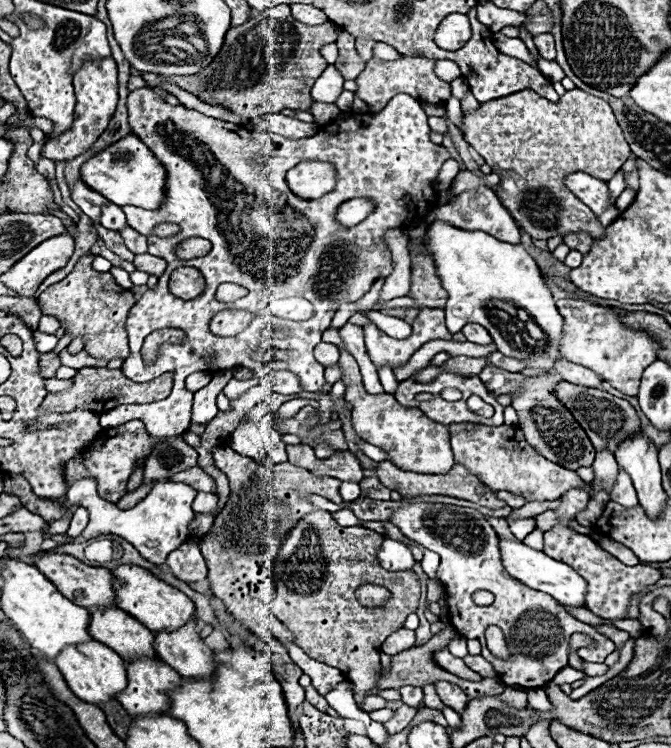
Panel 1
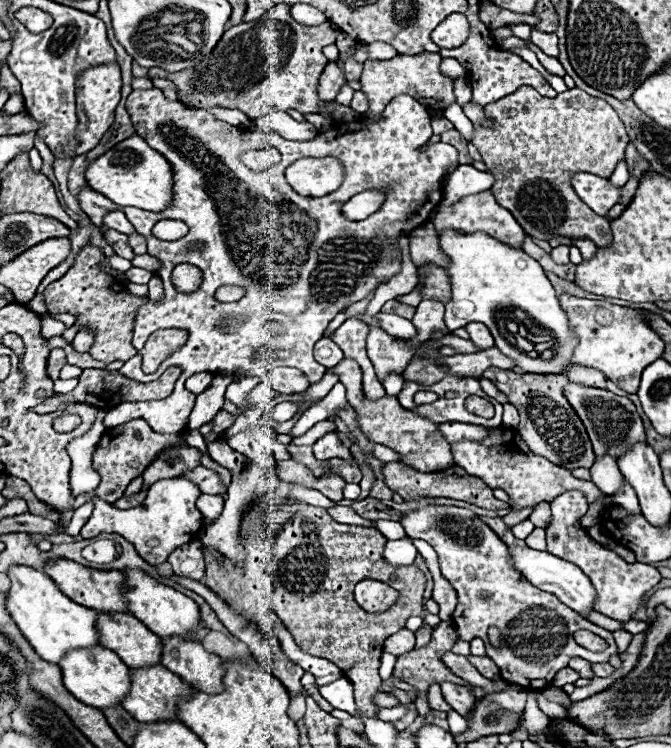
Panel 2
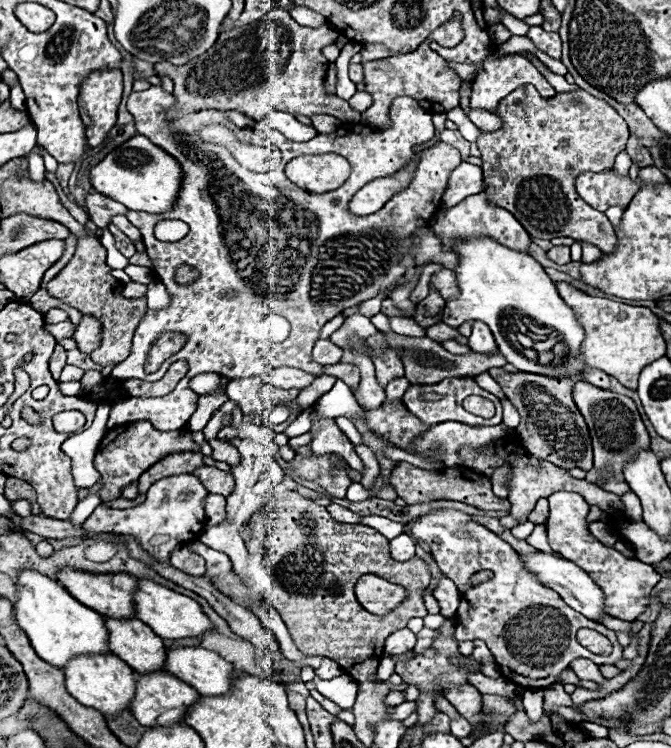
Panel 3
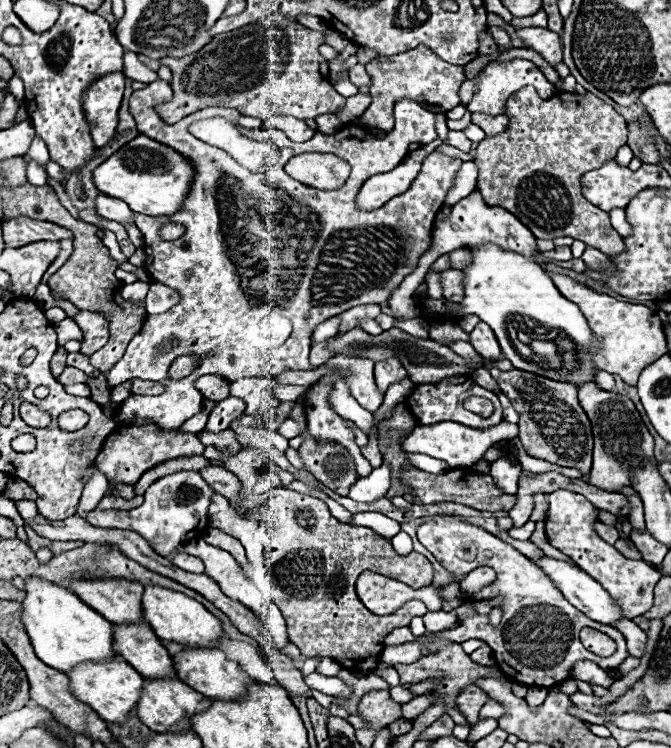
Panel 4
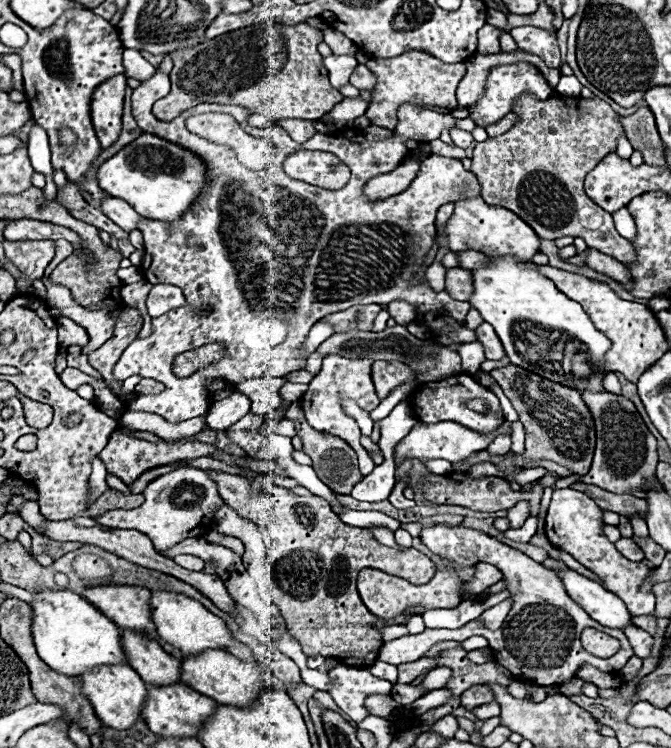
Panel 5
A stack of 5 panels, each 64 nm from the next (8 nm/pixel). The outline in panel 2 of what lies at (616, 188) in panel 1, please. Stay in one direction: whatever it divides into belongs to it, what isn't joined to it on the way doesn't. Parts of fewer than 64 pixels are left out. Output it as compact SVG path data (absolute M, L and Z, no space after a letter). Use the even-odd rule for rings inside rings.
M620 160L620 164L616 164L618 168L612 172L612 176L610 176L610 180L612 180L612 184L614 186L624 186L626 184L626 180L628 180L628 166L626 166L626 160Z

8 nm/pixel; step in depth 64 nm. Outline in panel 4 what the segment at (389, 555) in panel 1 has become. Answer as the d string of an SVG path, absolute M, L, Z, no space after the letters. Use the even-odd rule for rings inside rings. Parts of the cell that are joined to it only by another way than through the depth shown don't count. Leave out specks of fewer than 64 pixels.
M398 532L394 538L392 538L392 546L394 550L400 554L400 556L406 556L408 552L412 552L412 538L406 534L406 532Z

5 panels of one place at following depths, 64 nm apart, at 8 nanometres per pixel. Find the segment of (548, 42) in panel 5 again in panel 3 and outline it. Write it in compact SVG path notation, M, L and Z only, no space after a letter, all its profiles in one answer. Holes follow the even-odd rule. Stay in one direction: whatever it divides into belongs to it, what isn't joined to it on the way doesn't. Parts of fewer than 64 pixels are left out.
M530 26L526 36L534 42L534 46L542 52L546 52L550 58L560 60L560 36L556 32L544 32L540 26Z

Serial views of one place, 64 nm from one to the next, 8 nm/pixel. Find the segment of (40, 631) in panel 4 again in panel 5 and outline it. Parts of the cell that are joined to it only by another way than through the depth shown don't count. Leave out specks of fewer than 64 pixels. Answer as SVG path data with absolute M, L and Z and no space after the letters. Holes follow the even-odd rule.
M44 590L38 592L36 600L30 604L34 608L32 632L36 640L36 650L54 672L66 676L80 676L98 666L128 664L128 656L120 640L120 626L104 616L86 598L70 590Z

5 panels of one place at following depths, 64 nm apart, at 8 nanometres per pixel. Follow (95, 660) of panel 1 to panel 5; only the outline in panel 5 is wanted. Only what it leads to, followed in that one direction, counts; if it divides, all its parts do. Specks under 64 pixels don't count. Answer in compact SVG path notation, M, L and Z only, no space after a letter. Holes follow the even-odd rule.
M116 664L108 668L94 668L86 672L82 678L82 694L92 702L98 720L114 730L128 730L136 720L140 720L140 712L144 702L148 700L148 686L146 682L126 664Z

